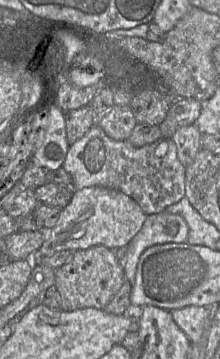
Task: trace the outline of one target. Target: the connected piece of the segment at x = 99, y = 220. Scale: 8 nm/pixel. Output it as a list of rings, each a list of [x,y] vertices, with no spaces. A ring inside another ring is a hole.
[[[100,186],[86,187],[74,192],[69,204],[62,209],[57,224],[47,232],[43,245],[33,261],[58,251],[78,251],[102,245],[109,249],[127,246],[140,231],[147,215],[123,192]]]

